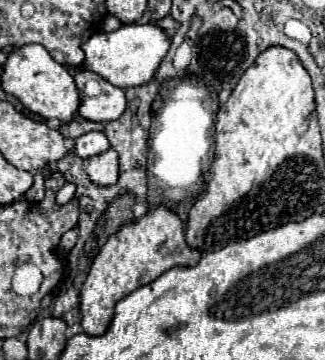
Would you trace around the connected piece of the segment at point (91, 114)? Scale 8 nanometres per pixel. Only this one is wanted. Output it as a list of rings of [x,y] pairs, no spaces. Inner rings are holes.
[[[80,69],[74,75],[74,79],[82,97],[82,105],[78,113],[84,119],[108,123],[118,119],[126,111],[124,89],[110,85],[100,75],[86,69]]]

